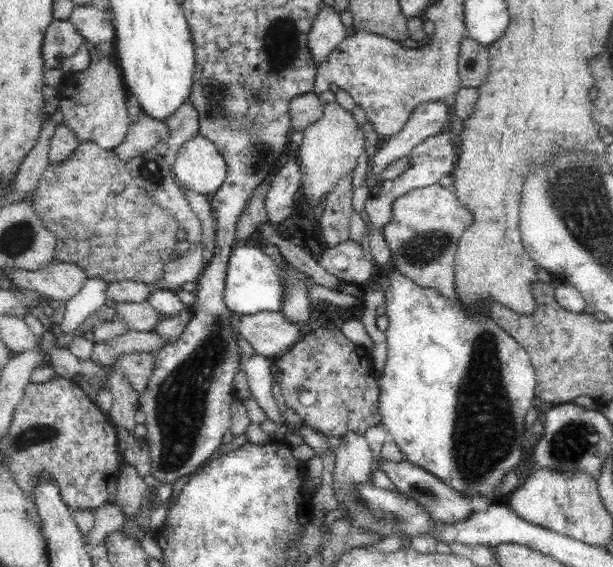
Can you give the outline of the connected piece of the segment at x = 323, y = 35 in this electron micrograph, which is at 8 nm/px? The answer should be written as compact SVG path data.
M327 5L318 12L314 19L306 43L309 48L309 56L316 61L316 64L327 60L330 52L346 38L346 27L340 21L340 13L334 10L334 6Z

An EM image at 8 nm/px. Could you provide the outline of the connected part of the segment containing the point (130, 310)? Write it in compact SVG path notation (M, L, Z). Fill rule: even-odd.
M148 302L115 304L115 318L121 320L128 331L148 332L162 320L162 315Z

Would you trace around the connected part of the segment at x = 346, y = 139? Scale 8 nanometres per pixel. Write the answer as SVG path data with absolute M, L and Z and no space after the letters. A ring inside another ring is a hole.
M336 101L333 103L323 103L323 114L320 120L313 122L310 126L307 126L303 130L303 139L300 144L299 162L302 172L302 186L303 193L308 203L314 207L317 206L324 196L327 196L329 192L338 184L338 181L348 173L354 172L358 164L358 158L365 152L364 150L364 133L363 129L358 127L356 120L352 116L352 111L342 108Z

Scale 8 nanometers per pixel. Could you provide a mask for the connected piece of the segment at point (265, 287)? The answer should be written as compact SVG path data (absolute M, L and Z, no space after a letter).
M258 241L253 243L237 244L233 246L229 254L227 266L227 277L225 280L224 302L226 306L237 315L256 314L257 312L279 312L281 298L283 297L283 282L281 282L281 268L277 266L277 261L273 260L261 248L257 248Z

